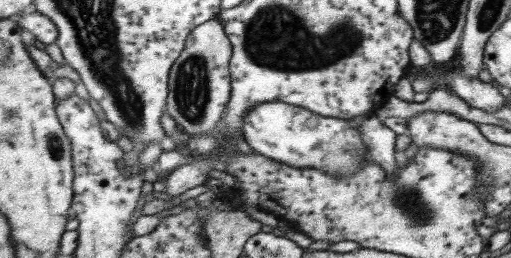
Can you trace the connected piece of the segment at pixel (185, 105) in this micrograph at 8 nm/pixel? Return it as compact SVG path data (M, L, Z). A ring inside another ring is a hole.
M219 18L205 22L188 37L186 47L172 66L167 112L191 136L219 133L223 112L232 100L231 62L234 46Z

